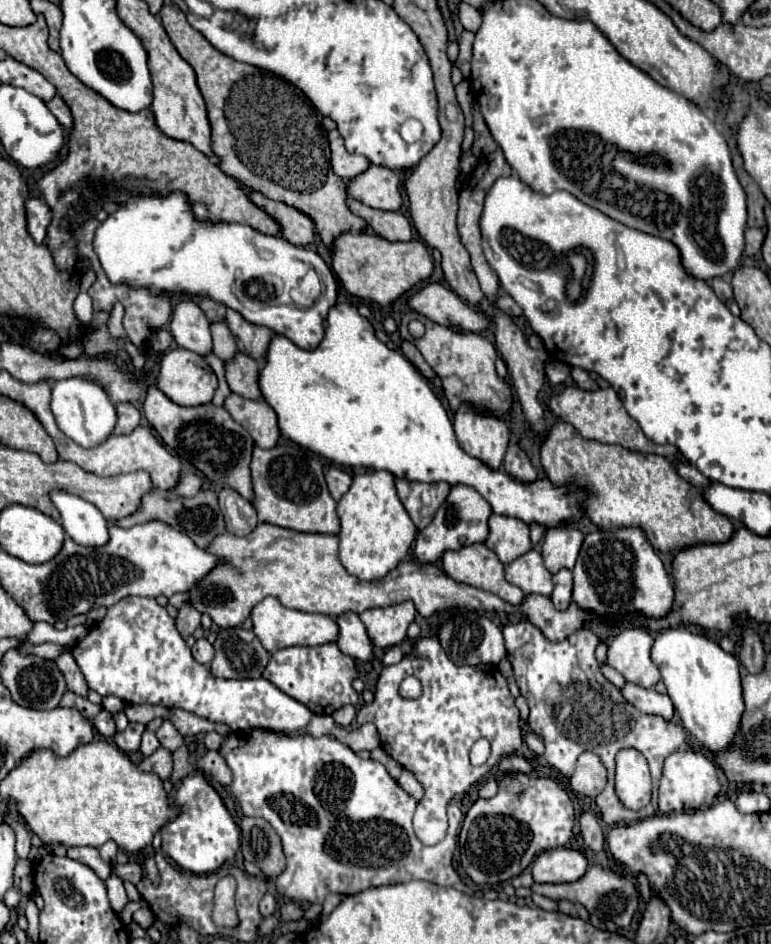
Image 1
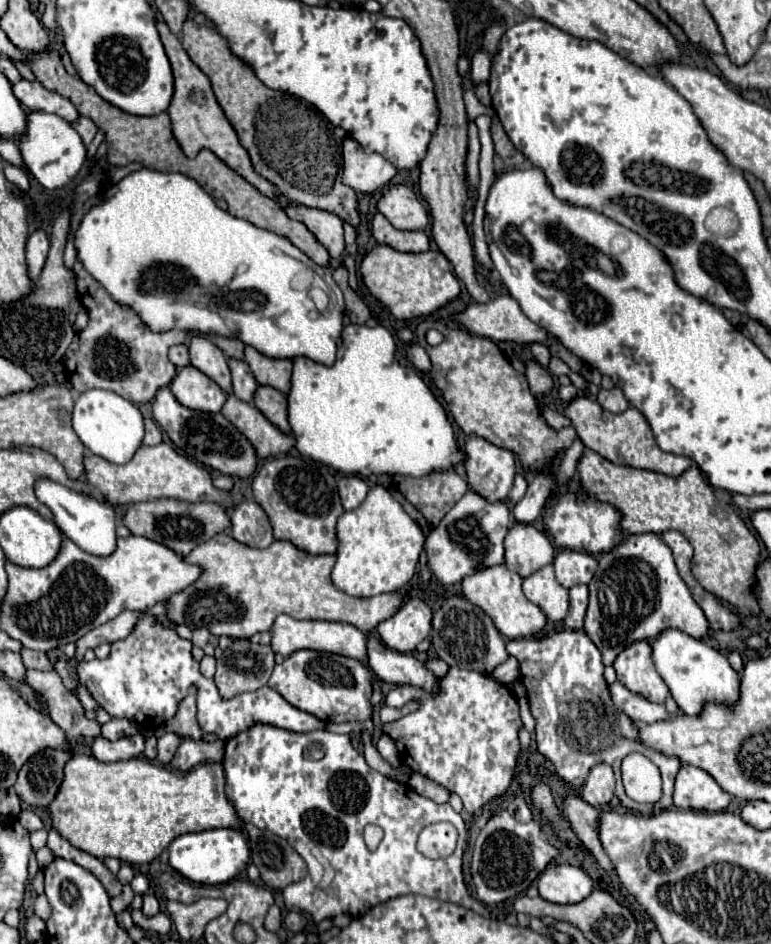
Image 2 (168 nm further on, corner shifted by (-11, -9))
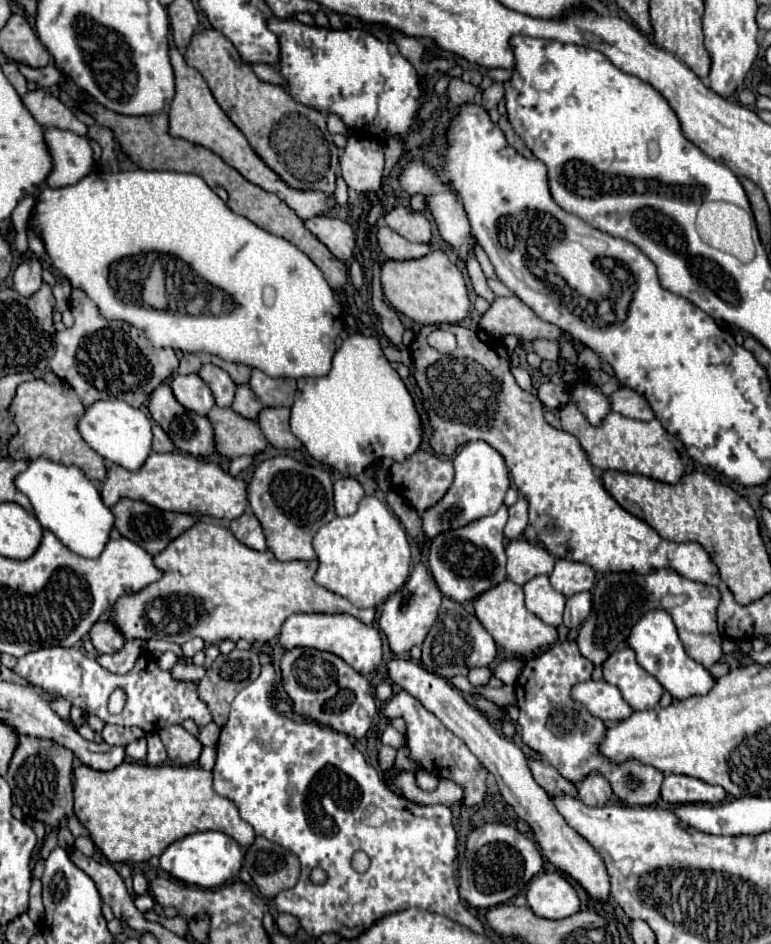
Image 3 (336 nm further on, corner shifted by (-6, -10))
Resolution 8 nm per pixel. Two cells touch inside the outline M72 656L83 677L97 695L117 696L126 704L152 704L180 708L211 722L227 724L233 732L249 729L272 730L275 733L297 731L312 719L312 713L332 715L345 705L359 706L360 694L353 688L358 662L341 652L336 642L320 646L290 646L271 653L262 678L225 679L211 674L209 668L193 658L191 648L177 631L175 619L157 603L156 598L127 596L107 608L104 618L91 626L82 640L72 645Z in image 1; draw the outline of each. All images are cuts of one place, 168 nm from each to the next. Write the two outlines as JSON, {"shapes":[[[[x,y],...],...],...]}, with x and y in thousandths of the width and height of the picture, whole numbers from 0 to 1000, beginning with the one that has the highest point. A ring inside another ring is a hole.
{"shapes":[[[[165,631],[139,644],[135,655],[118,663],[106,678],[93,683],[93,695],[108,717],[126,736],[152,737],[163,746],[197,746],[233,750],[274,765],[294,767],[302,775],[323,772],[353,773],[357,776],[385,774],[405,762],[405,754],[344,718],[292,719],[274,714],[271,708],[250,697],[248,686],[230,668],[227,656],[204,639],[202,633]]],[[[436,680],[406,685],[376,684],[351,692],[340,718],[349,720],[376,739],[398,748],[405,755],[431,757],[450,746],[468,746],[467,735],[457,726],[464,715],[464,712],[460,713],[460,704],[464,706],[462,698],[442,691]]]]}

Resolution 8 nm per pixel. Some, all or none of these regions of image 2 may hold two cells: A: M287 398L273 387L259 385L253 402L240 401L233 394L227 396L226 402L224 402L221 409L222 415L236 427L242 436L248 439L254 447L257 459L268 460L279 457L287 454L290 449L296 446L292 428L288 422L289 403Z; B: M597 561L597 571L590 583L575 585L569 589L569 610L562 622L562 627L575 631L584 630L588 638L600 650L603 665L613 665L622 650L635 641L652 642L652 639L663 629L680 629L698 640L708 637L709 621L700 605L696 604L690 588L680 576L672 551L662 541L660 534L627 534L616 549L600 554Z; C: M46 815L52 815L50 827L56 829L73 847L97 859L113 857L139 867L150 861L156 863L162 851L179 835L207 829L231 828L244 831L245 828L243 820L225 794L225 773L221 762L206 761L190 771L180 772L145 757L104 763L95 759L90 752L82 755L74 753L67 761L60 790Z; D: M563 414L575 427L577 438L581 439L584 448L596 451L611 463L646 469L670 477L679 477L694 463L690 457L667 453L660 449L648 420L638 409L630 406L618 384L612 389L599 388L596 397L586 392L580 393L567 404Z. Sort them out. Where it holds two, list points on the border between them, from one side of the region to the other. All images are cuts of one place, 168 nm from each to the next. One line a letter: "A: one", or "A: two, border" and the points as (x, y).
A: two, border (253, 402), (279, 430), (292, 436)
B: two, border (587, 584), (588, 602), (582, 623), (583, 629)
C: one
D: two, border (596, 397), (597, 402), (604, 409), (611, 412), (621, 412), (631, 406)

